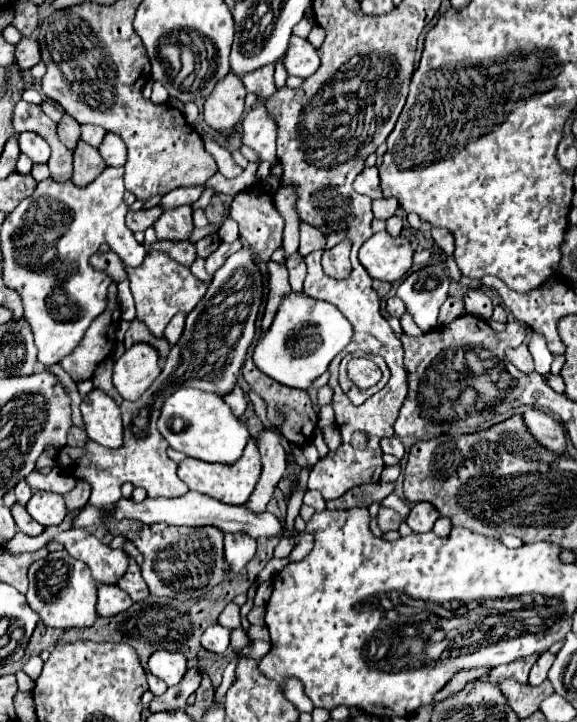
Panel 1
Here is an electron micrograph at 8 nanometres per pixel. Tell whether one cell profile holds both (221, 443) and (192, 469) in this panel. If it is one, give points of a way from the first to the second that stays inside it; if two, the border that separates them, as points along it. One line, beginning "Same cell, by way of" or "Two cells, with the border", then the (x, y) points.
Two cells, with the border (187, 457), (197, 458), (209, 463), (233, 464), (242, 456), (245, 445), (251, 437)

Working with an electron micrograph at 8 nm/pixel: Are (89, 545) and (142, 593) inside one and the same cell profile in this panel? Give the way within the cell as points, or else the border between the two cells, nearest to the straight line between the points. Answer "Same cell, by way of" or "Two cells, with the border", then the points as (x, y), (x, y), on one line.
Two cells, with the border (117, 584), (118, 580), (126, 573), (126, 570), (128, 569), (128, 555)

